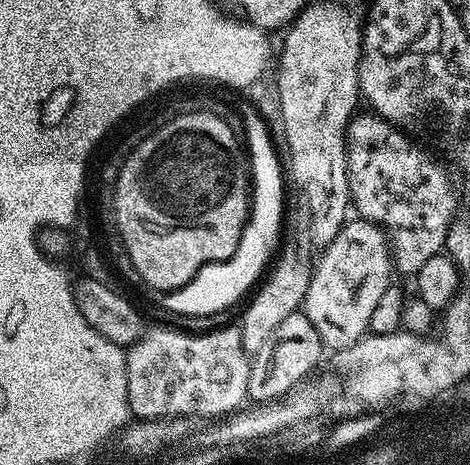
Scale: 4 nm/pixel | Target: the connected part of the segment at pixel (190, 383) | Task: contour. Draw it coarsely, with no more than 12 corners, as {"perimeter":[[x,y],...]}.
{"perimeter":[[240,325],[157,326],[125,350],[134,419],[240,411]]}

